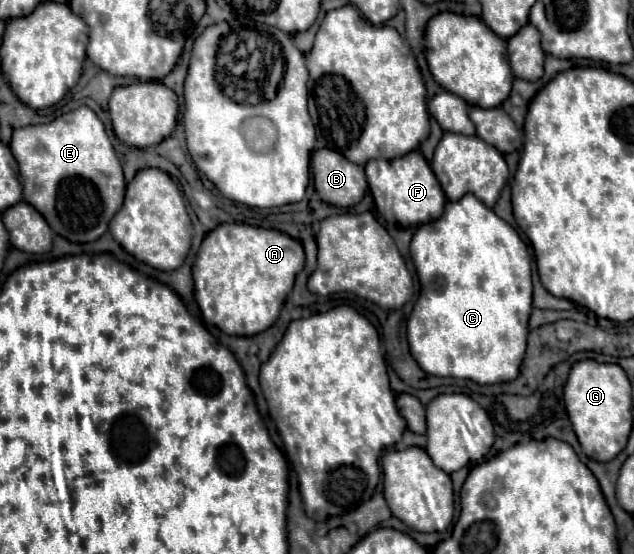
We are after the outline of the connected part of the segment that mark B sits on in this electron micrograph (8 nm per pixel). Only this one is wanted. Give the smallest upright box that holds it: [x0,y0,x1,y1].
[311,148,367,206]

